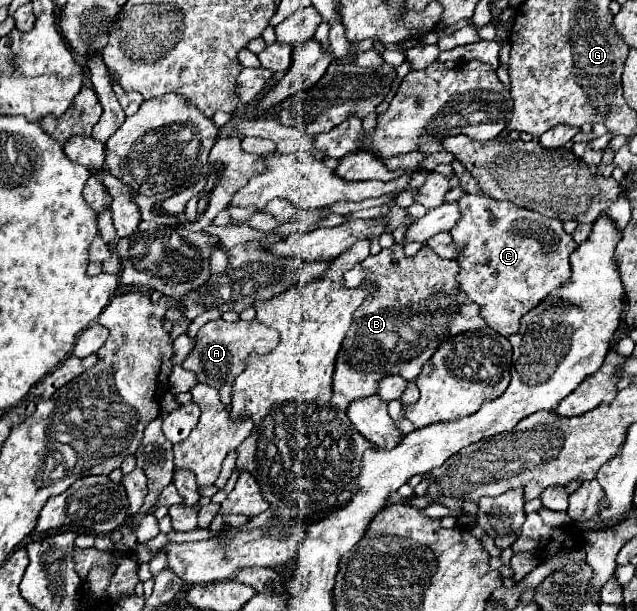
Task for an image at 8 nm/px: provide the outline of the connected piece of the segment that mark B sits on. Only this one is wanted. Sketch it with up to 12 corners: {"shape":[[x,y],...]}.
{"shape":[[402,244],[363,262],[332,404],[416,380],[442,342],[484,328],[458,260]]}

